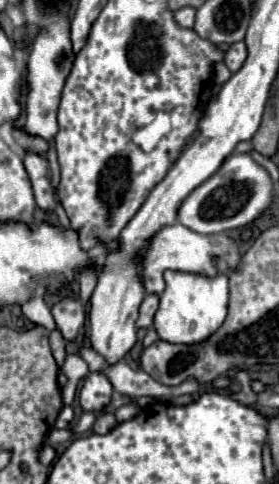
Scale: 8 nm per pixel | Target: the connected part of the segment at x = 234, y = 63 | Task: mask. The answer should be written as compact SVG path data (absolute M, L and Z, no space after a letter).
M243 41L231 45L229 51L225 53L225 65L229 67L229 71L239 71L243 67L245 59L247 59L247 47Z

